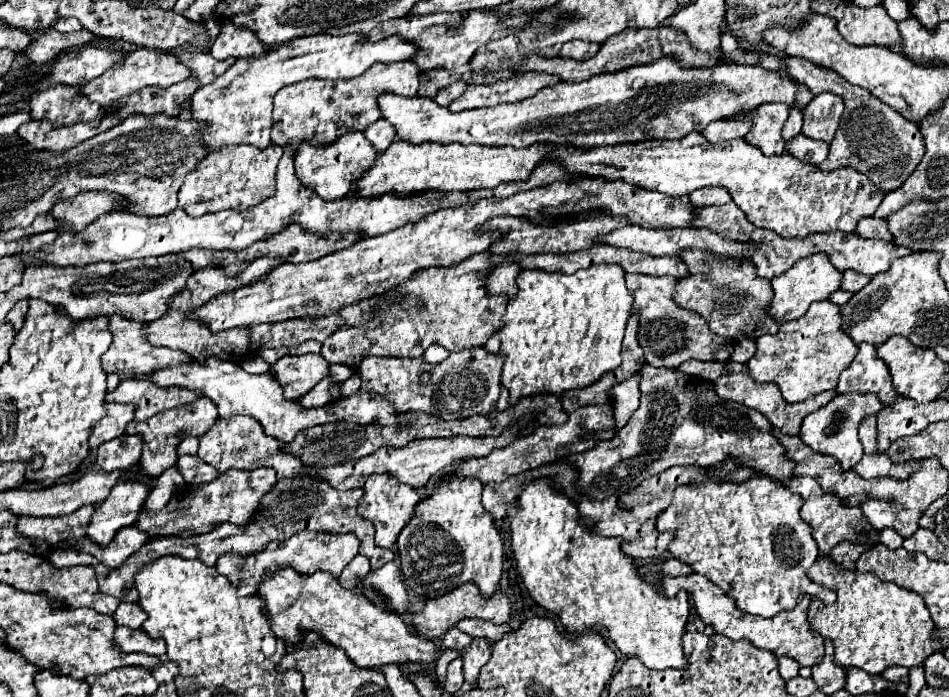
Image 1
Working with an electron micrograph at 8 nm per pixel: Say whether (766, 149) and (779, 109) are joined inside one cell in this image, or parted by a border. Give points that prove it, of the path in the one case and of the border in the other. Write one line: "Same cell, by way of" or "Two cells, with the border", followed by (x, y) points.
Same cell, by way of (767, 136)

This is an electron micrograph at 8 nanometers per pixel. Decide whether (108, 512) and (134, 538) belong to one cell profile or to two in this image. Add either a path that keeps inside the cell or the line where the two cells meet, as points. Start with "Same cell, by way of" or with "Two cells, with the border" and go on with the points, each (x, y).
Two cells, with the border (86, 536), (98, 546), (107, 546), (113, 541), (119, 529), (134, 524)

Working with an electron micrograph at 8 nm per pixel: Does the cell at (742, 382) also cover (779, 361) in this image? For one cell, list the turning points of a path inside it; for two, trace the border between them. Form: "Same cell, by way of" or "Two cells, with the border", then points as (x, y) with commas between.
Two cells, with the border (746, 364), (748, 372), (755, 381), (777, 385), (783, 399), (787, 403), (799, 403), (799, 401), (806, 401), (809, 397), (819, 393), (836, 390)

